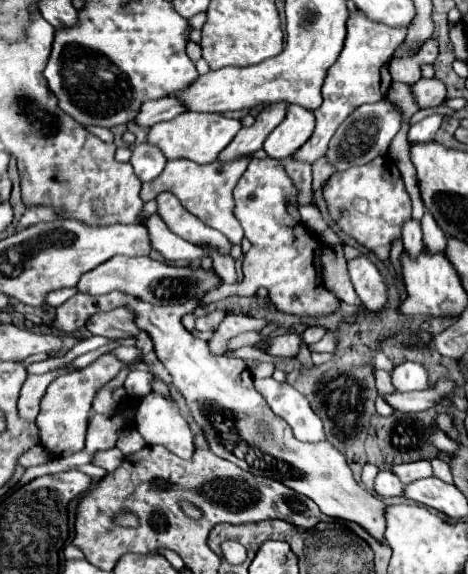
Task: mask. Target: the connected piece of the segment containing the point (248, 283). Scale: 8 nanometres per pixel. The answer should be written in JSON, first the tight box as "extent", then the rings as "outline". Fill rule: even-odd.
{"extent":[203,157,339,319],"outline":[[[253,157],[247,171],[241,175],[233,189],[235,207],[233,213],[239,219],[245,237],[251,241],[251,249],[243,257],[243,283],[222,284],[203,299],[203,305],[217,303],[231,295],[251,297],[259,287],[267,289],[271,303],[277,311],[297,317],[313,317],[321,319],[333,315],[339,309],[339,299],[325,287],[323,271],[321,271],[321,255],[325,243],[319,235],[307,229],[301,221],[295,221],[287,213],[287,205],[297,203],[297,187],[285,171],[283,159],[257,159]]]}

